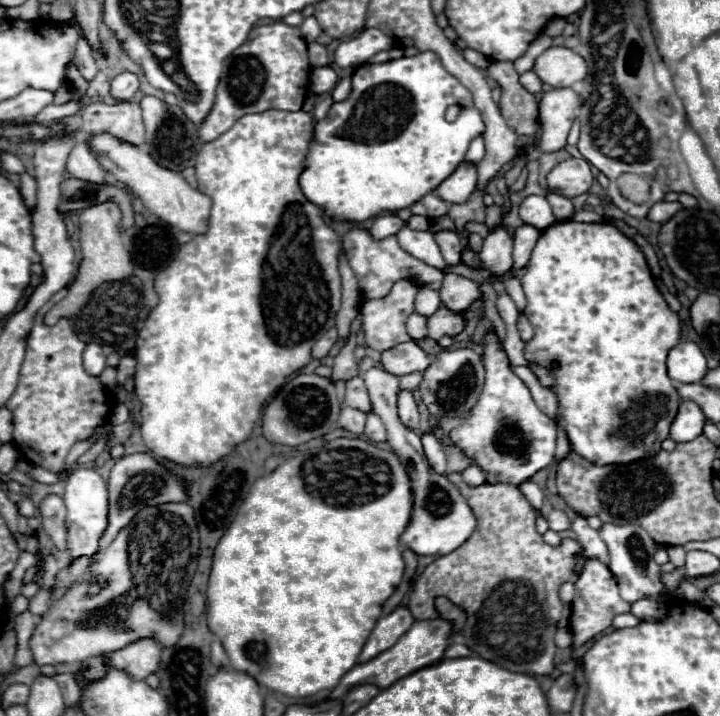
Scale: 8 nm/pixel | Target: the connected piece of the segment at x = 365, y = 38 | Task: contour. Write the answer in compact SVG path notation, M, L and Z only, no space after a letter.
M367 28L359 32L355 38L339 44L339 48L335 50L335 64L341 68L365 64L377 52L391 48L393 48L393 40L389 36L385 36L377 28Z

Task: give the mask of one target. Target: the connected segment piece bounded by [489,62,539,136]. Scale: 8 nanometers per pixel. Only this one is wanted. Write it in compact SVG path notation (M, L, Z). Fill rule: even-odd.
M491 62L489 76L501 86L501 114L519 136L533 136L539 130L539 100L519 84L511 62Z

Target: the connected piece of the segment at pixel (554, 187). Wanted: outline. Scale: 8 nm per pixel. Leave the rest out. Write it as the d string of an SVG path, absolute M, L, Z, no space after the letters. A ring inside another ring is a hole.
M567 158L559 162L547 176L549 190L567 198L587 194L593 184L591 164L585 158Z

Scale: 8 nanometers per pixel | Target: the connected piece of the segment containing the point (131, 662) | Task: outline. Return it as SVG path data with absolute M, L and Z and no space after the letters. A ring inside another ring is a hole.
M139 638L127 644L123 650L111 654L111 664L119 670L129 672L135 680L145 680L159 666L161 644L155 638Z

